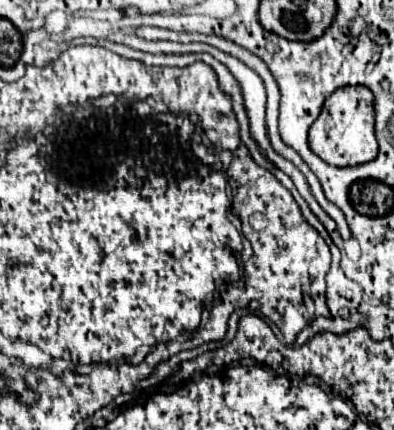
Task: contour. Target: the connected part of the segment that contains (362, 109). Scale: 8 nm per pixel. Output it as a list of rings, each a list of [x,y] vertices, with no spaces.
[[[366,86],[338,88],[322,106],[318,120],[308,134],[310,150],[330,166],[366,164],[378,156],[378,142],[374,136],[374,94]]]

